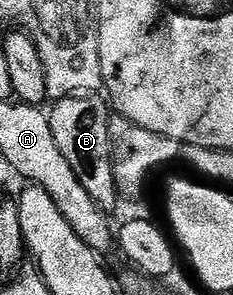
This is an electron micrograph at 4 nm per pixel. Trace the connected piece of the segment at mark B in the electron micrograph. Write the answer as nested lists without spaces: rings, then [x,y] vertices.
[[[77,94],[64,100],[55,101],[48,112],[50,130],[54,134],[54,142],[58,142],[58,150],[70,162],[74,174],[78,174],[78,182],[82,182],[82,190],[94,198],[98,207],[111,210],[118,201],[116,190],[116,166],[114,163],[114,145],[110,134],[110,108],[99,95]]]

